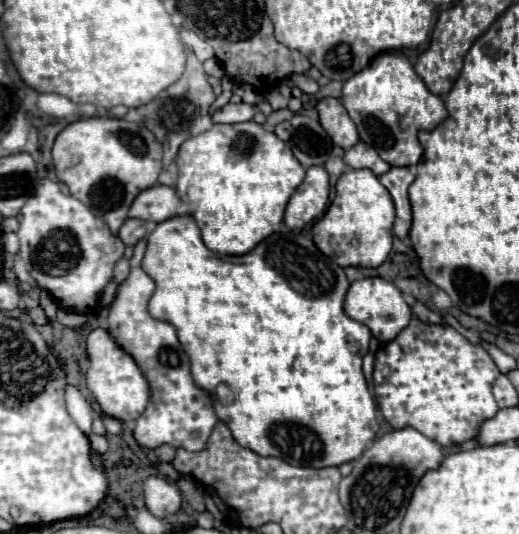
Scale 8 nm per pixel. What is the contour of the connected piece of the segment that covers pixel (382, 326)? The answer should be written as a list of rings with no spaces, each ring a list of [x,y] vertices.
[[[364,278],[364,280],[352,282],[344,300],[344,312],[352,320],[366,324],[372,336],[382,344],[394,340],[396,332],[400,332],[400,328],[406,328],[408,322],[412,320],[412,310],[408,308],[404,294],[384,278]]]

